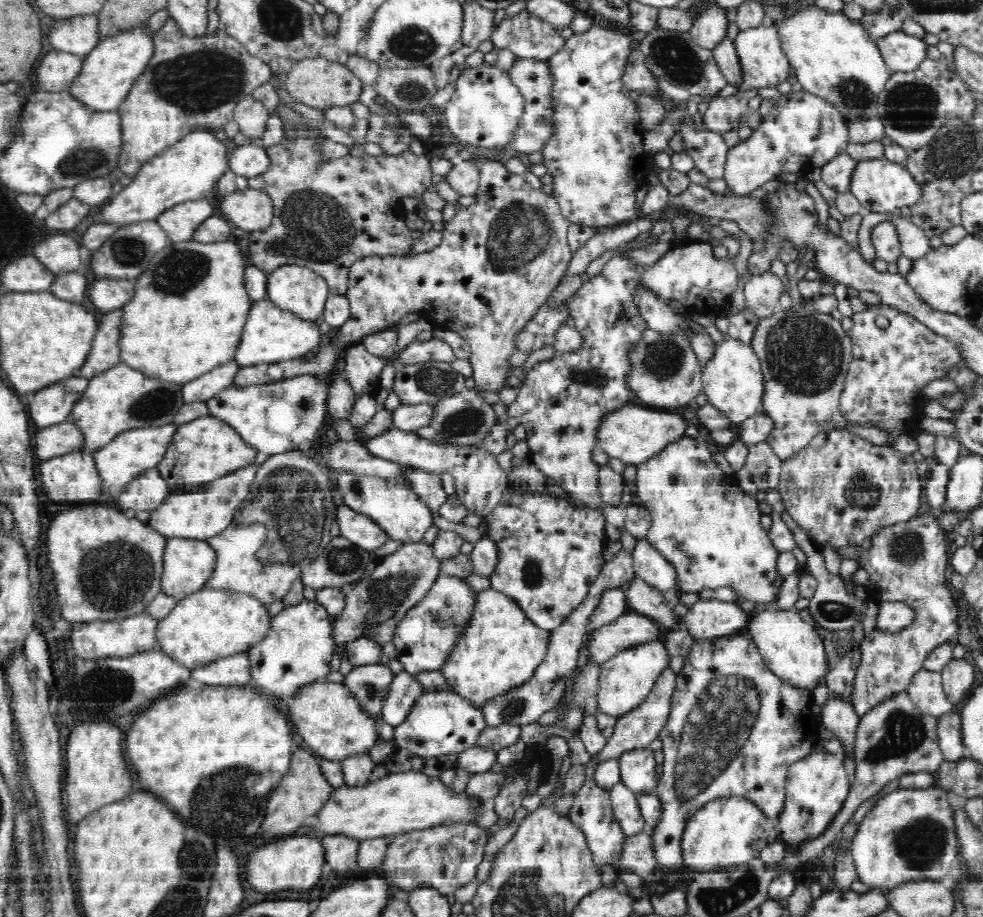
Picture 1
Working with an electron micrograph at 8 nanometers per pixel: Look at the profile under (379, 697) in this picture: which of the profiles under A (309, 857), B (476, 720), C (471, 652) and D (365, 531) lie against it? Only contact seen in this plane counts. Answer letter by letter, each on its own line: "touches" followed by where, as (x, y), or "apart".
A: apart
B: apart
C: apart
D: apart

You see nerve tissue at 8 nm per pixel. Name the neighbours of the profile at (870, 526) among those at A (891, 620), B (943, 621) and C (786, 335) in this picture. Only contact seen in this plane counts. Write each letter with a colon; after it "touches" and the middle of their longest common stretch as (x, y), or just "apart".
A: apart
B: touches (895, 524)
C: touches (828, 432)

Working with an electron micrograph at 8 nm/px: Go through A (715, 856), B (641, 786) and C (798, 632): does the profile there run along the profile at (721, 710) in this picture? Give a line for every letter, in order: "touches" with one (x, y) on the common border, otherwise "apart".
A: touches (713, 799)
B: touches (657, 786)
C: touches (773, 672)

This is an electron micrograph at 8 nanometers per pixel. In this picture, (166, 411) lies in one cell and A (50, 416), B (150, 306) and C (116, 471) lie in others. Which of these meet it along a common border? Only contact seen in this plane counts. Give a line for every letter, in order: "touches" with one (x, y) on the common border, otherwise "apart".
A: touches (80, 399)
B: touches (150, 375)
C: touches (128, 430)

